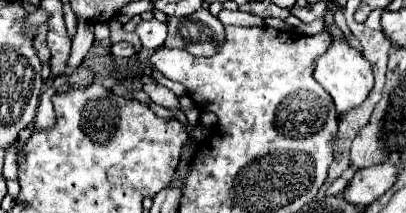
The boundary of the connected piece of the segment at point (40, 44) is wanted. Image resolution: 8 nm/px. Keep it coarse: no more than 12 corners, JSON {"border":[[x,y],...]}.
{"border":[[46,26],[34,38],[34,50],[42,62],[50,60],[46,46]]}

